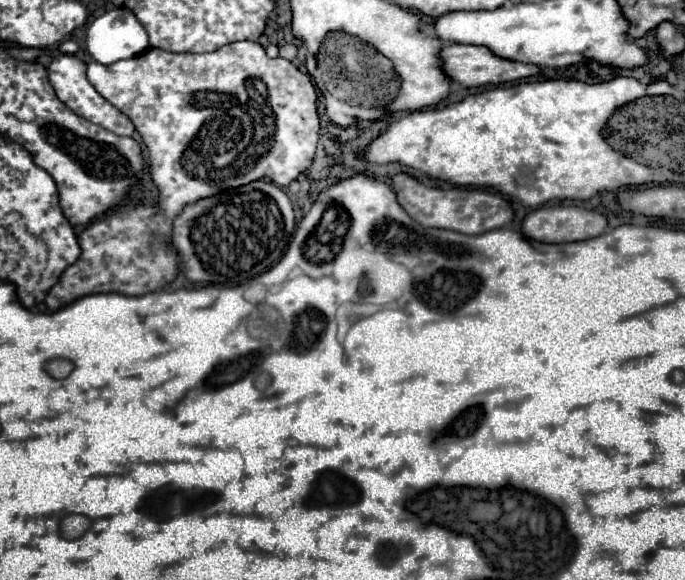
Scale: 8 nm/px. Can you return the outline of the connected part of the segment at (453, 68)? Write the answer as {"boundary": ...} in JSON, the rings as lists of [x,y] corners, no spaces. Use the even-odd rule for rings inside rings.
{"boundary":[[[442,43],[440,49],[440,59],[442,59],[442,71],[444,75],[460,83],[462,87],[480,87],[480,85],[498,85],[498,83],[508,83],[508,81],[518,81],[524,77],[532,77],[538,73],[536,65],[524,65],[516,61],[506,61],[500,57],[494,57],[486,47],[474,47],[474,45],[454,45],[454,43]]]}

